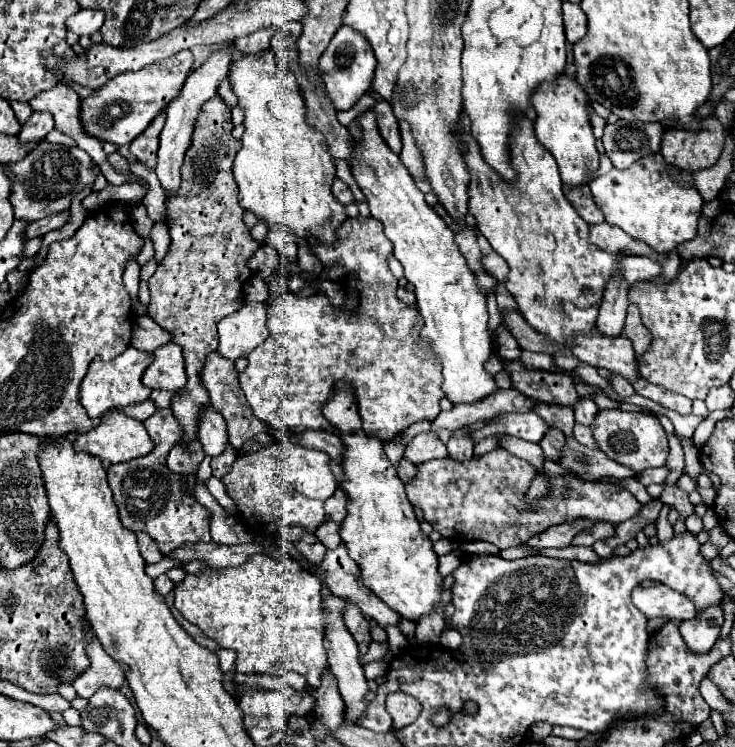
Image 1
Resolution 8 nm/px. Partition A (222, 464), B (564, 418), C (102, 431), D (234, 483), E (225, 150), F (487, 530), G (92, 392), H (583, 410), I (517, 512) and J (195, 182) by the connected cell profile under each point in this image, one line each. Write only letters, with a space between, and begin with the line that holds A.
A
B
C
D
E J
F I
G
H

